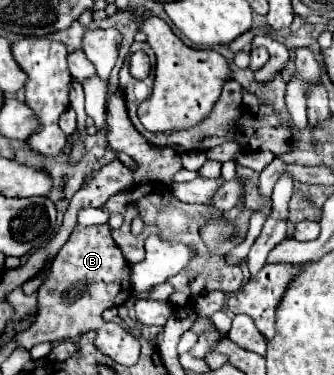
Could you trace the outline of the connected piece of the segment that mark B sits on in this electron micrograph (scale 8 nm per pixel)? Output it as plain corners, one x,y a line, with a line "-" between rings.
76,226
68,242
48,270
48,278
38,290
38,314
34,324
16,334
16,348
30,350
40,342
78,340
88,330
98,330
104,320
102,312
112,306
122,306
132,296
128,262
110,236
108,226

